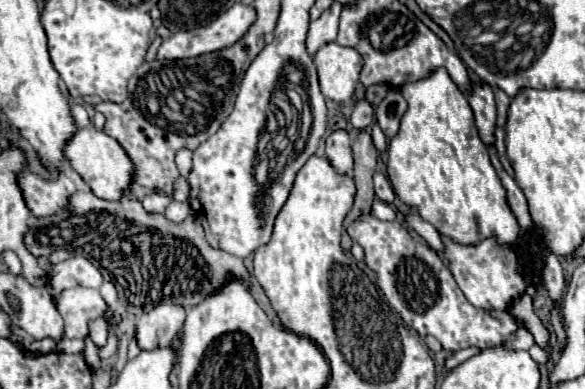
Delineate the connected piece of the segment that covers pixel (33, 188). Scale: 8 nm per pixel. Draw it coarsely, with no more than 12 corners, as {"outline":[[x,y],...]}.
{"outline":[[24,172],[18,184],[32,216],[64,212],[76,192],[60,172],[46,180]]}

